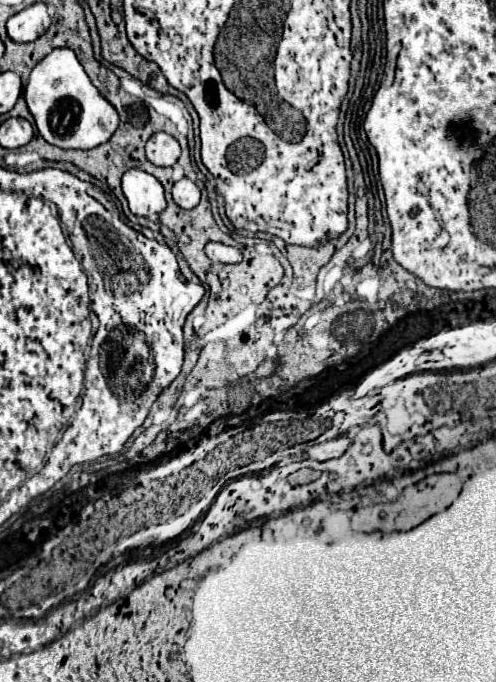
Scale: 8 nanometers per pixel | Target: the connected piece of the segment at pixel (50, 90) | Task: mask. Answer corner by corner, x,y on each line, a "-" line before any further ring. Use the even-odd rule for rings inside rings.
54,48
32,68
24,98
40,136
58,148
96,148
112,138
120,122
116,108
92,84
72,48

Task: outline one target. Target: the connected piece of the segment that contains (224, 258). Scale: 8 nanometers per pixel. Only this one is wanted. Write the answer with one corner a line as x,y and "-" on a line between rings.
208,242
206,244
206,256
214,262
222,262
222,264
238,264
242,260
242,254
238,248
234,246
226,246
220,242

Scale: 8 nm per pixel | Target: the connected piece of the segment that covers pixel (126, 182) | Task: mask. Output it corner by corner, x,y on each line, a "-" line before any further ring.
126,170
122,176
122,192
136,216
156,216
166,208
162,184
144,170

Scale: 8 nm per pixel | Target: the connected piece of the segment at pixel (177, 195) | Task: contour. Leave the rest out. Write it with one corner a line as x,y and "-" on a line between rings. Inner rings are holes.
182,178
182,180
178,180
174,184
172,196
174,196
174,202
180,208
184,208
184,210
190,210
190,208
194,208
200,202
200,190
198,190
198,186
192,180
188,180
188,178

